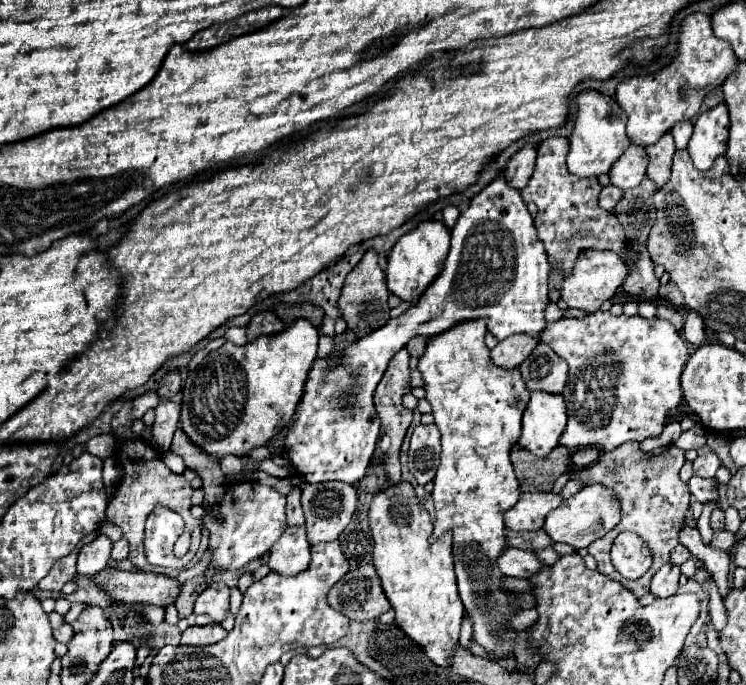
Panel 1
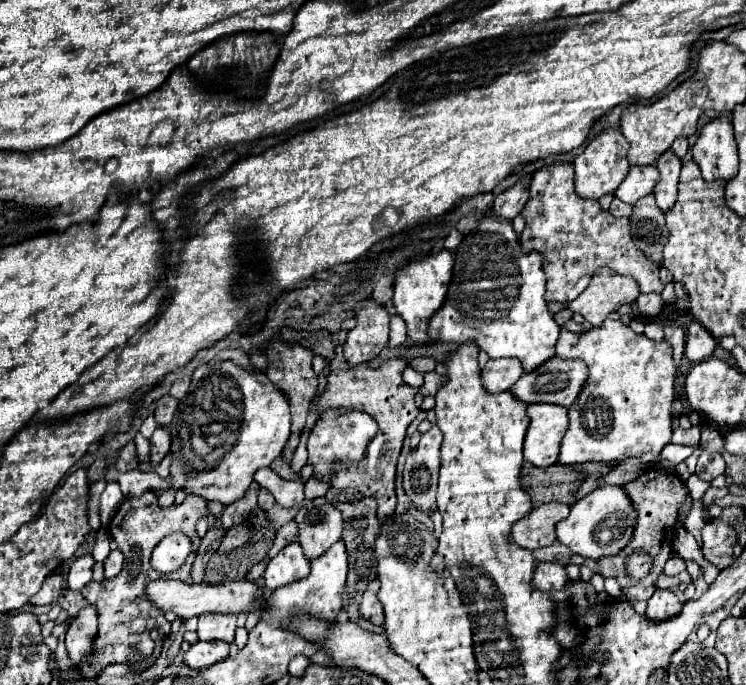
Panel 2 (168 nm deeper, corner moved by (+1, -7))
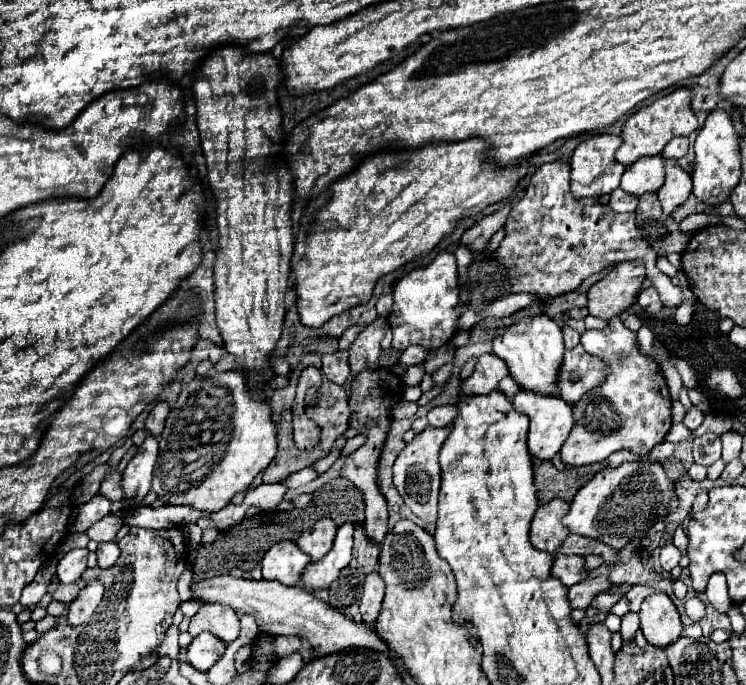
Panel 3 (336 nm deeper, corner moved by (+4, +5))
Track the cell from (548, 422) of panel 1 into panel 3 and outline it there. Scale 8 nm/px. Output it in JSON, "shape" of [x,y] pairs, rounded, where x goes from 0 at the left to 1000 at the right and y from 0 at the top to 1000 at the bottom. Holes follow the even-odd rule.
{"shape":[[[698,569],[690,581],[688,581],[688,596],[693,601],[701,601],[709,607],[709,636],[706,636],[706,648],[709,648],[709,660],[712,666],[720,666],[725,672],[739,672],[752,648],[760,642],[765,625],[768,625],[768,604],[765,604],[765,590],[760,590],[757,584],[747,581],[747,578],[725,578],[720,572],[709,572],[709,569]]]}

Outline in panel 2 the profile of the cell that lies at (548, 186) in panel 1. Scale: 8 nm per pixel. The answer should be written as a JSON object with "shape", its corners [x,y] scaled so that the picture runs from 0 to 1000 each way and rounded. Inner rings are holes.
{"shape":[[[740,239],[735,245],[721,248],[710,263],[710,289],[702,301],[700,318],[705,321],[705,333],[697,342],[697,359],[702,368],[721,368],[727,374],[727,388],[732,400],[732,438],[743,438],[751,444],[767,441],[775,429],[786,423],[791,406],[810,388],[823,394],[826,400],[847,403],[858,415],[858,426],[887,426],[890,415],[882,403],[885,385],[869,380],[861,368],[853,365],[847,342],[845,342],[845,321],[842,318],[823,318],[818,309],[810,309],[802,295],[783,292],[769,280],[769,245],[767,239]]]}

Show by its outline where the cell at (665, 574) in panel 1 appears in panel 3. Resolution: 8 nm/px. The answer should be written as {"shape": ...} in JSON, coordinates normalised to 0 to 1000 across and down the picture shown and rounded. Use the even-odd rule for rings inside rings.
{"shape":[[[878,864],[862,876],[857,902],[865,931],[881,946],[891,946],[905,937],[916,920],[908,885],[891,864]]]}

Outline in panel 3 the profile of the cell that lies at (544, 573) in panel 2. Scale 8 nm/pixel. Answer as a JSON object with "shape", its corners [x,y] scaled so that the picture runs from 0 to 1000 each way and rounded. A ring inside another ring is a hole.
{"shape":[[[747,809],[744,820],[741,820],[741,829],[739,829],[739,841],[752,847],[757,855],[768,855],[768,853],[784,847],[787,844],[787,832],[784,832],[782,812]]]}

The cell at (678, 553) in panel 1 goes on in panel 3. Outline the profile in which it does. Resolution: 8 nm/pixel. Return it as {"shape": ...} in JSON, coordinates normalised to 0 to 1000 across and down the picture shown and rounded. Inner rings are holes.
{"shape":[[[891,794],[891,797],[886,800],[883,818],[886,818],[886,829],[897,835],[897,832],[902,832],[902,829],[910,823],[913,806],[910,806],[910,800],[905,800],[902,794]]]}

